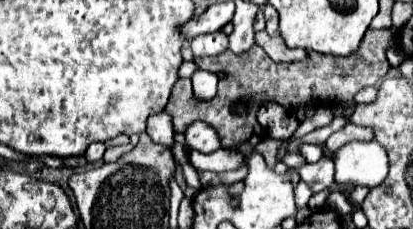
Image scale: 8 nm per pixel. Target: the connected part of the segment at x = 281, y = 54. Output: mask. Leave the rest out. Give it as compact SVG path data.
M266 31L256 33L256 45L260 45L272 61L302 61L306 57L306 51L302 49L290 49L286 47L284 39L280 35L268 35Z

